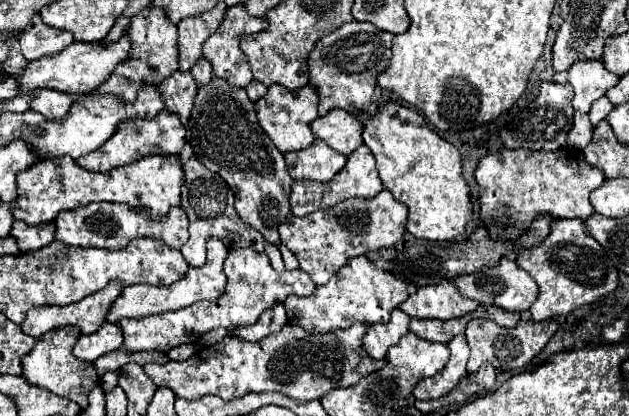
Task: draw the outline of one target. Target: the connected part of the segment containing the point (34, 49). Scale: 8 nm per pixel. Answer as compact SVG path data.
M31 22L19 34L19 48L27 60L37 60L41 56L61 52L69 44L73 44L73 34L49 28L43 22Z

